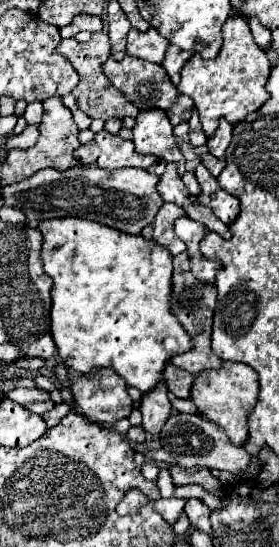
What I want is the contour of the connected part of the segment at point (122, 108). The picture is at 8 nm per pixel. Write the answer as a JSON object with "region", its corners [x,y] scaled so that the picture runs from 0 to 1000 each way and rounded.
{"region":[[[348,59],[326,66],[326,73],[312,77],[276,77],[269,69],[262,73],[219,73],[219,80],[204,84],[211,95],[226,102],[247,106],[247,113],[276,124],[283,132],[283,157],[262,165],[262,176],[276,183],[276,194],[283,201],[297,201],[305,208],[319,208],[326,216],[362,216],[362,219],[384,219],[384,216],[427,216],[441,219],[448,212],[491,212],[498,201],[484,194],[462,194],[455,179],[398,157],[398,150],[384,146],[384,139],[369,135],[369,113],[391,106],[391,66],[376,59]]]}

